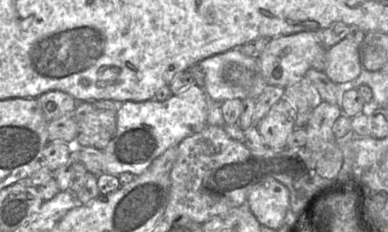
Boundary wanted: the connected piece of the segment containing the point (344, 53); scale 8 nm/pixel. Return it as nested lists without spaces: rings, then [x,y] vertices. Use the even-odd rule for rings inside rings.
[[[346,37],[327,50],[325,74],[336,84],[350,82],[361,73],[359,45]]]

